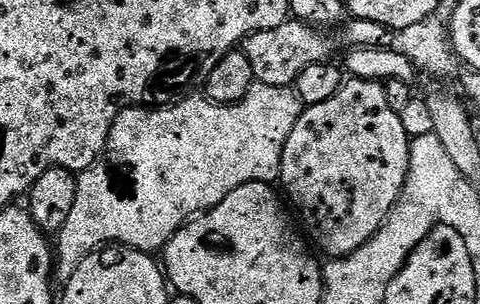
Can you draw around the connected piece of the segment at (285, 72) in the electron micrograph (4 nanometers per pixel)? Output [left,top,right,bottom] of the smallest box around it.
[241,20,335,87]

